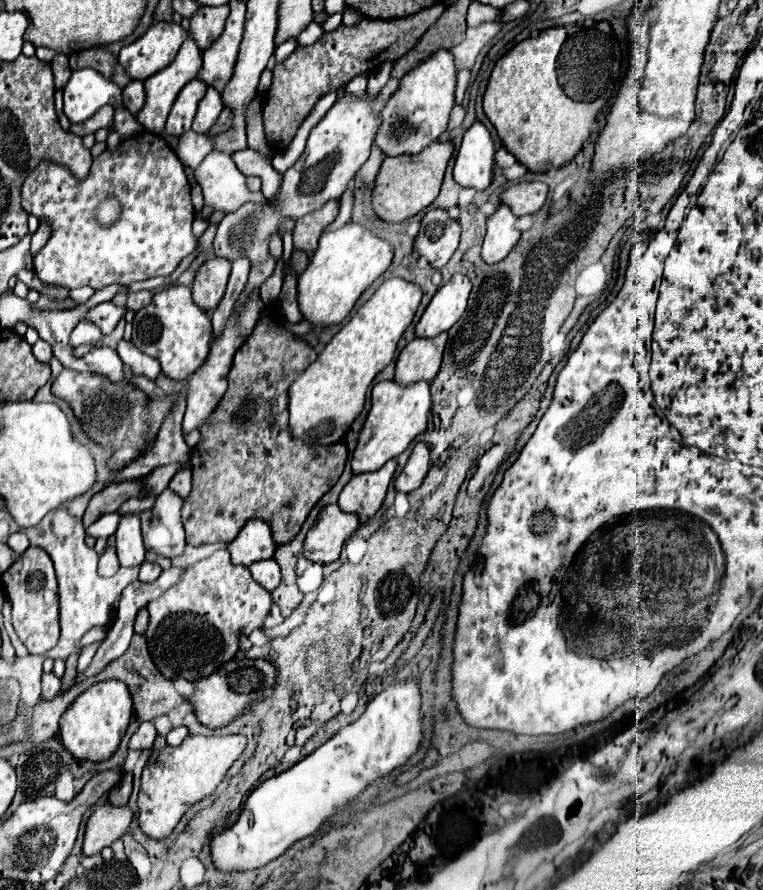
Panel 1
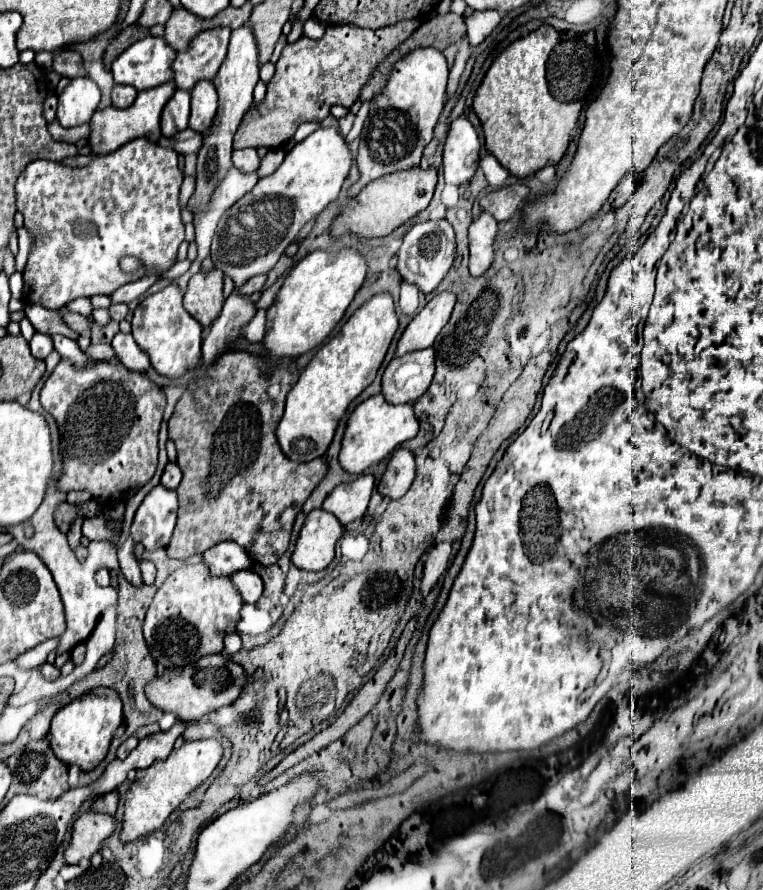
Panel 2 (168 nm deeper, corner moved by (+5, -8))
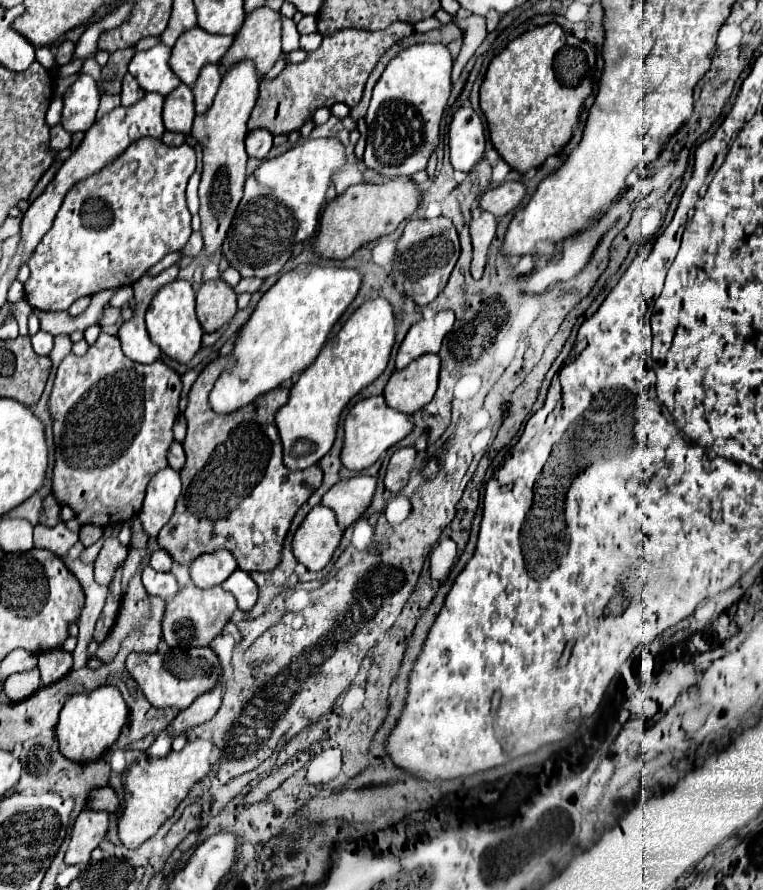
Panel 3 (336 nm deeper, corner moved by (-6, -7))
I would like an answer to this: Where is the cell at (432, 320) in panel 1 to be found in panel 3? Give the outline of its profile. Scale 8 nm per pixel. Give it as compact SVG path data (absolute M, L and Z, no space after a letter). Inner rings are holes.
M439 311L431 319L421 319L413 323L403 343L399 345L395 357L395 369L407 367L411 361L415 361L415 357L419 359L421 355L437 353L443 337L451 331L453 321L455 321L453 311Z

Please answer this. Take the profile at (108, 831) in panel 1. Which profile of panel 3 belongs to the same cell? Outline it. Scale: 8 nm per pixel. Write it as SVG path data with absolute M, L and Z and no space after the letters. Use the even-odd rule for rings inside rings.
M83 809L73 823L71 841L65 853L65 865L87 865L91 851L107 835L109 813Z

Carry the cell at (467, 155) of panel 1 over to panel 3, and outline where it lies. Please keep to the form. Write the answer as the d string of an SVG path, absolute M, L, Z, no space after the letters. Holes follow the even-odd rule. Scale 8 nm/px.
M463 105L453 113L449 125L449 155L457 171L469 173L471 167L483 157L485 133L483 123L471 105Z

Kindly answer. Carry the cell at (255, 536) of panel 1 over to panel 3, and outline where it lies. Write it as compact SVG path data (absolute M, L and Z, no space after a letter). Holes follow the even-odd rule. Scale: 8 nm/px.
M229 551L199 555L191 563L191 581L197 587L207 589L207 587L223 583L235 569L237 569L237 563Z

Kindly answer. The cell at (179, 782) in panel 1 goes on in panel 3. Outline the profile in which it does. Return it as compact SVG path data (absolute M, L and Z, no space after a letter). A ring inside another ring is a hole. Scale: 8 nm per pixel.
M195 739L187 743L181 751L171 751L165 759L147 757L143 751L126 750L127 769L123 773L125 779L125 807L117 823L117 833L121 843L127 849L137 849L149 837L157 833L167 817L173 815L175 807L185 799L193 783L205 779L211 771L209 755L213 751L213 743L205 739Z

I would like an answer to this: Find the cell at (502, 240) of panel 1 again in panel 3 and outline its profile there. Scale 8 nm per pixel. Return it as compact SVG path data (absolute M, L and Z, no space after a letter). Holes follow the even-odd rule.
M483 211L477 219L471 221L471 239L473 239L473 261L471 261L471 275L473 279L481 279L483 267L487 261L487 249L495 237L497 219Z

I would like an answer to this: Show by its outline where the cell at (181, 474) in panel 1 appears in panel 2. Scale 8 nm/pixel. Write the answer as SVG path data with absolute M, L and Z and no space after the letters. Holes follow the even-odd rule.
M166 464L164 474L162 474L162 480L160 480L164 484L164 488L176 490L178 484L180 484L180 480L182 480L182 472L180 472L178 464Z

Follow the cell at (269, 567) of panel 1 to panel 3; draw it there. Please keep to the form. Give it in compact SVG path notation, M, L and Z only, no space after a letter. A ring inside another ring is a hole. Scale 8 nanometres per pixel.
M237 569L231 573L231 577L227 581L221 583L221 587L235 595L237 607L241 611L251 611L251 607L257 603L257 585L253 583L253 579L249 577L249 573Z

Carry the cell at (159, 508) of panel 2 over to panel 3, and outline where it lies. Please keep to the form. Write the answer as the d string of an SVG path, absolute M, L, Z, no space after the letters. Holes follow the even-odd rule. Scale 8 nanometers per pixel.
M165 467L163 471L155 473L155 479L151 479L151 483L147 485L145 501L139 511L139 519L149 537L157 537L161 527L169 521L179 493L181 479L179 473L175 473L175 469Z

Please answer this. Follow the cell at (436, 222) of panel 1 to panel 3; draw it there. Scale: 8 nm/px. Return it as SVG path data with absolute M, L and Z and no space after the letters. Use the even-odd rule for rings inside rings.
M447 217L437 219L411 219L407 221L401 239L397 241L397 257L391 271L391 281L403 279L403 293L417 305L431 303L447 285L447 279L459 259L459 237Z

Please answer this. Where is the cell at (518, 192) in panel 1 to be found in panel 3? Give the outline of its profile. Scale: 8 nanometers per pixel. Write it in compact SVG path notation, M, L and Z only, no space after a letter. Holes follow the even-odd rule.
M507 181L507 183L501 183L495 189L489 189L481 197L479 207L483 211L493 213L495 217L503 217L509 211L513 211L521 203L523 197L525 197L525 185L519 183L519 181Z

